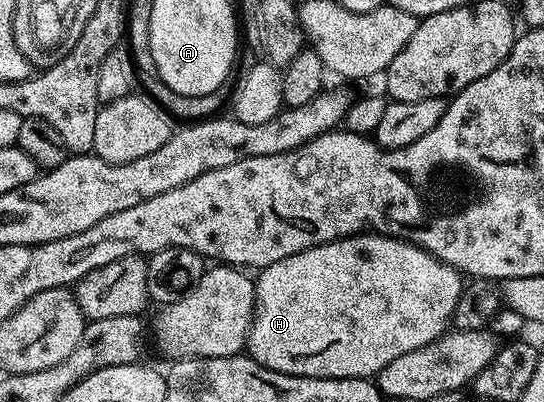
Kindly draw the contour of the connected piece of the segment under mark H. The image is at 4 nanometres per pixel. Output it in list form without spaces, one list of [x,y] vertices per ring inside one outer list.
[[[375,233],[350,235],[346,239],[336,239],[332,243],[323,243],[302,253],[294,253],[282,261],[274,261],[274,265],[263,268],[257,275],[260,276],[255,276],[254,279],[256,308],[252,310],[252,324],[248,329],[247,354],[258,365],[271,371],[301,375],[311,379],[367,379],[379,375],[383,367],[394,361],[394,357],[402,357],[402,353],[410,353],[413,349],[422,349],[422,345],[430,345],[430,341],[444,334],[449,326],[454,305],[458,305],[460,296],[466,290],[461,272],[444,265],[439,259],[433,258],[428,251],[421,247],[413,247],[401,239],[389,239]]]

